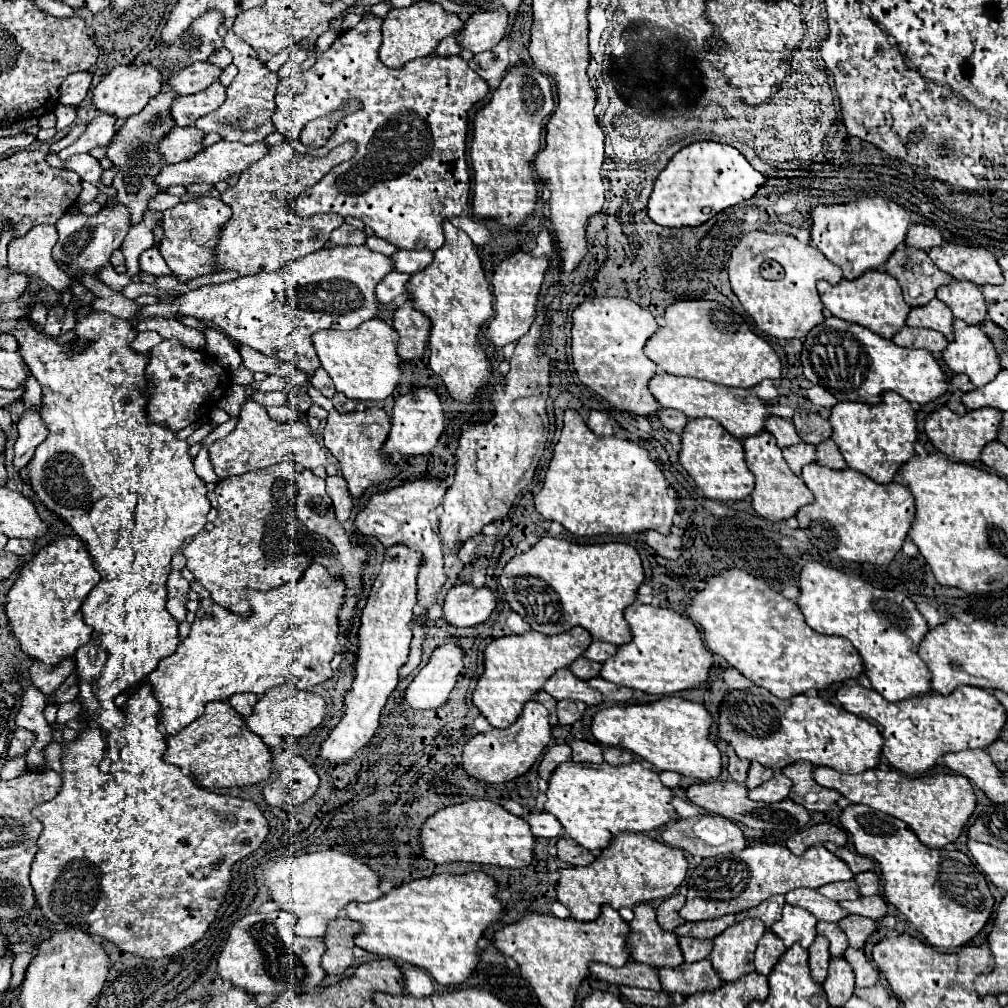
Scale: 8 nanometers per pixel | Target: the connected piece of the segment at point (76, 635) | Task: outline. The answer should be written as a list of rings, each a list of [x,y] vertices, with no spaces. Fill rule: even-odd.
[[[60,536],[30,556],[6,594],[8,622],[22,650],[44,664],[58,664],[58,660],[74,656],[92,634],[92,628],[82,620],[80,606],[98,582],[100,574],[92,564],[92,556],[76,536]]]

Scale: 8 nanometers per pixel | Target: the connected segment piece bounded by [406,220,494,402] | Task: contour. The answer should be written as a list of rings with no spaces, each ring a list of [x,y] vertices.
[[[444,220],[442,228],[446,238],[444,246],[434,252],[430,266],[410,276],[410,282],[406,282],[406,294],[414,308],[430,318],[430,368],[444,380],[452,398],[470,402],[478,388],[486,386],[492,378],[488,356],[478,346],[480,326],[494,316],[492,292],[470,236],[448,220]]]

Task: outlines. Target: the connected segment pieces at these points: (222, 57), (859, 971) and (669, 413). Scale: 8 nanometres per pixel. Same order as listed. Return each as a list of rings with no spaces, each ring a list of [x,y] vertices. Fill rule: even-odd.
[[[222,47],[217,51],[217,53],[212,54],[208,61],[224,69],[226,66],[228,66],[228,64],[232,63],[232,55],[227,48]]]
[[[848,948],[844,952],[844,960],[854,970],[856,986],[874,986],[878,982],[878,968],[872,962],[868,962],[868,958],[864,956],[862,950]]]
[[[662,410],[658,418],[660,418],[660,424],[666,430],[676,432],[676,434],[680,434],[684,430],[684,424],[688,422],[688,418],[682,412],[676,412],[676,410]]]

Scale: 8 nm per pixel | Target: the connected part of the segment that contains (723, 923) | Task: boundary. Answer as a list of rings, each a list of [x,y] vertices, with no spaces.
[[[734,914],[720,916],[716,920],[706,920],[706,922],[684,922],[678,926],[674,932],[678,936],[692,936],[692,938],[714,938],[720,932],[724,932],[730,924],[734,924]]]

